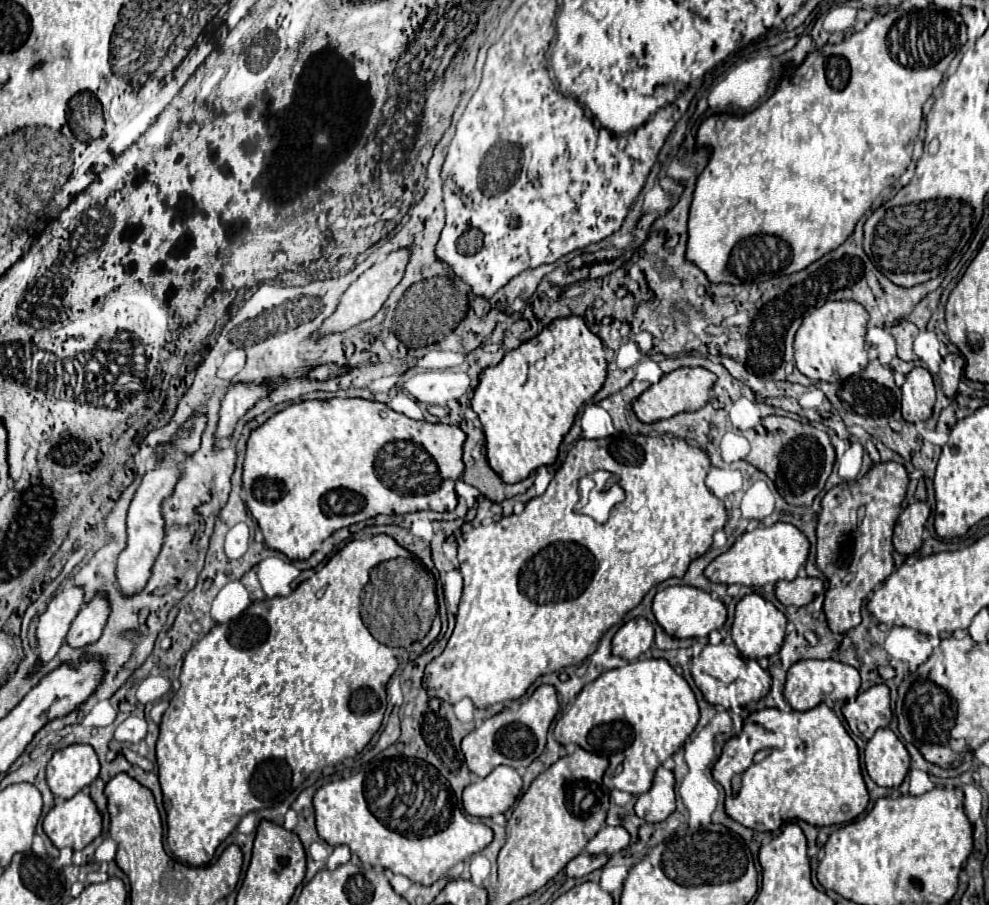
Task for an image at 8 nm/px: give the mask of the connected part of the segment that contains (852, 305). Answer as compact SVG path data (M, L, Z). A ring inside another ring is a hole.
M826 302L804 318L794 340L796 368L812 378L836 382L848 378L868 364L868 354L864 350L864 334L868 324L868 312L858 302Z

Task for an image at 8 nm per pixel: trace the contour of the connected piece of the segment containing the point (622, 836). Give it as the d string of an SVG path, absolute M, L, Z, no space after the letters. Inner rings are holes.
M602 826L600 832L588 842L586 852L590 854L616 854L630 844L630 834L622 826Z

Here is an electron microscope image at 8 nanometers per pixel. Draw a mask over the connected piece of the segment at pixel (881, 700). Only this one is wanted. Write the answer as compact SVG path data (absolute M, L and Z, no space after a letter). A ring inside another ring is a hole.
M876 684L864 694L858 696L858 704L862 706L860 722L866 726L864 732L860 732L860 738L868 742L878 728L884 728L892 720L890 710L890 690L886 684Z

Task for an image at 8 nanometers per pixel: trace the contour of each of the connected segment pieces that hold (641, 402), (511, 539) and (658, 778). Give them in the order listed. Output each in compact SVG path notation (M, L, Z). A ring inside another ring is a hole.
M700 366L698 368L678 368L678 370L672 370L670 374L664 374L658 384L652 384L646 392L642 392L634 400L632 408L638 416L638 420L646 422L646 424L670 418L680 412L698 410L710 400L710 390L712 390L714 382L716 382L716 374L712 374L706 368L700 368Z
M616 434L616 436L608 436L608 438L600 438L600 440L586 440L580 438L576 442L576 446L568 452L564 464L556 470L554 478L550 480L546 492L542 496L532 498L526 504L526 510L522 514L512 514L512 516L504 516L498 522L492 522L488 526L478 526L478 528L470 528L462 534L462 542L458 546L458 562L460 562L460 572L464 576L464 594L460 600L460 608L456 614L456 628L452 632L452 638L448 640L448 646L444 648L444 652L434 658L428 666L426 666L426 674L422 680L422 686L426 688L428 696L446 700L446 702L460 702L462 698L470 698L474 702L476 708L486 708L492 706L496 702L506 702L506 700L518 700L520 696L526 694L526 690L530 688L530 684L542 676L542 674L552 674L564 666L574 666L580 664L586 656L594 654L598 648L600 638L604 636L606 630L610 630L614 624L622 622L622 618L636 608L642 598L648 594L648 590L660 582L664 582L666 578L678 576L682 578L686 568L690 566L692 560L696 560L698 556L702 556L710 546L712 546L712 536L716 530L722 530L726 524L726 508L724 502L720 498L716 498L704 484L704 478L710 470L710 458L706 452L702 452L698 446L690 446L686 440L682 438L674 438L668 434L662 436L642 436L642 434ZM592 470L612 470L614 474L620 476L620 484L626 490L626 500L620 502L612 514L610 520L606 524L596 524L592 518L588 516L580 516L574 514L576 508L580 508L582 504L586 504L588 492L594 488L594 482L590 478L586 478L588 472Z
M660 766L656 770L652 788L638 796L634 810L642 820L646 820L650 824L666 820L676 810L674 774L670 770L666 770L664 766Z

